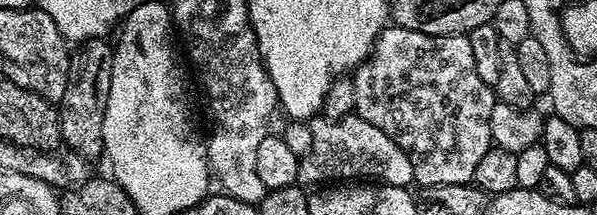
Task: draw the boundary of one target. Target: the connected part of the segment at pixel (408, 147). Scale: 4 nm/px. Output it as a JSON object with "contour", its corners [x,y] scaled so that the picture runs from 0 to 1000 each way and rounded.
{"contour":[[[652,112],[633,163],[623,247],[588,344],[596,465],[595,540],[626,572],[640,628],[660,647],[693,777],[693,842],[700,865],[740,851],[786,851],[807,721],[826,688],[821,628],[821,516],[834,465],[826,400],[811,381],[794,312],[787,181],[774,153],[760,163],[714,163],[707,144]]]}

